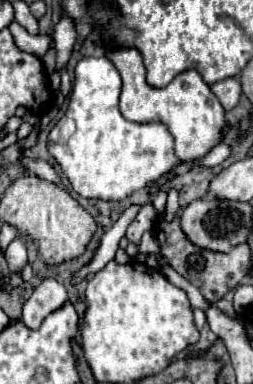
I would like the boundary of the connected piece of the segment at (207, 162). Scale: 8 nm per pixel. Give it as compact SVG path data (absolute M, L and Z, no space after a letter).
M220 143L220 145L216 145L206 157L200 159L200 165L202 165L202 167L216 167L216 165L220 165L224 159L230 157L230 151L232 151L230 145Z

